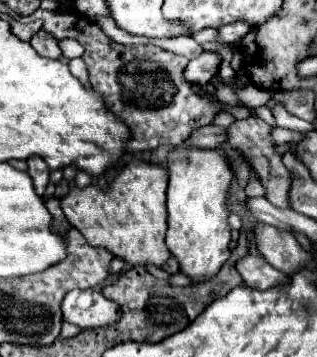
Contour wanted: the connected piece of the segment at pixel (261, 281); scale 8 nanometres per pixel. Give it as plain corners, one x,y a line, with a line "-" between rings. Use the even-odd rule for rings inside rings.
244,256
238,264
236,264
240,276
244,278
246,286
254,288
254,290
270,290
274,286
286,284
288,276
282,274
280,270
272,268
262,256

